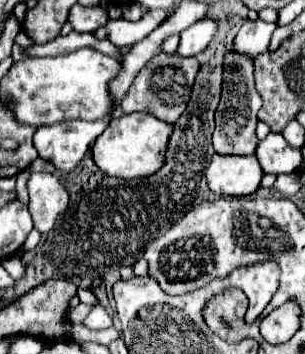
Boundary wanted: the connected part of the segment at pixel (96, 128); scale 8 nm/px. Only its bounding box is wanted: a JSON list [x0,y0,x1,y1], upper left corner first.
[34,113,114,173]

